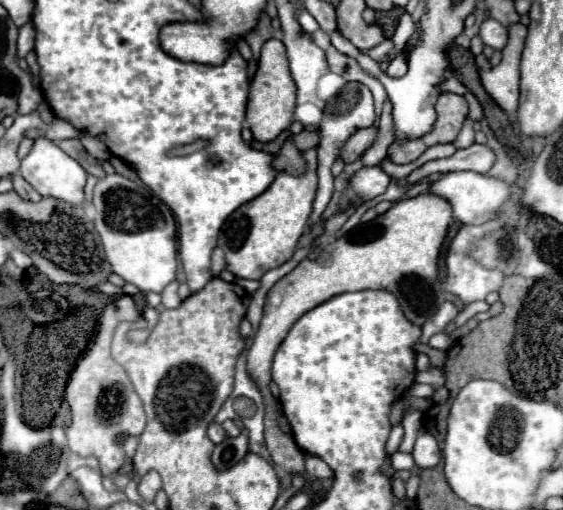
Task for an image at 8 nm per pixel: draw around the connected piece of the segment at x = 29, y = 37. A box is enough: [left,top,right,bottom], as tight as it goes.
[17,23,35,59]

